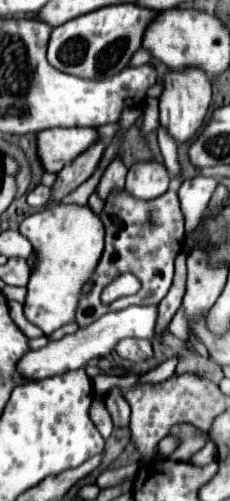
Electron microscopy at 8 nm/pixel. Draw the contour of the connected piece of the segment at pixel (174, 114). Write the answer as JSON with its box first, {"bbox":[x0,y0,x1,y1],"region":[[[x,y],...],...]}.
{"bbox":[160,69,212,141],"region":[[[190,69],[190,73],[168,71],[164,75],[164,91],[160,95],[160,123],[168,127],[170,135],[176,141],[188,141],[202,125],[206,111],[210,107],[210,97],[212,97],[210,81],[206,81],[206,77],[198,73],[198,69]]]}

